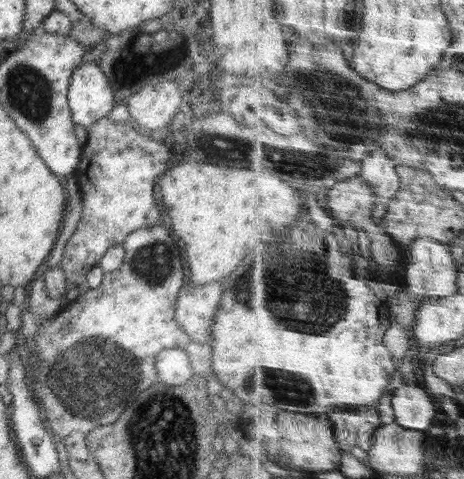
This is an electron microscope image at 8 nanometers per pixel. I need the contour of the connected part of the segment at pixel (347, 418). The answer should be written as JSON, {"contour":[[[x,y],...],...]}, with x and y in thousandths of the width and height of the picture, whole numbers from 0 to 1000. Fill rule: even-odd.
{"contour":[[[778,848],[756,856],[726,856],[711,864],[726,887],[726,916],[744,939],[774,931],[793,942],[806,927],[806,902],[823,887],[813,850]]]}

